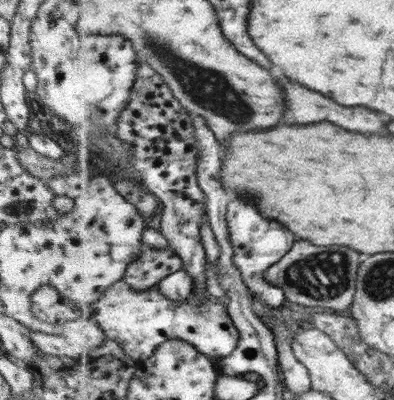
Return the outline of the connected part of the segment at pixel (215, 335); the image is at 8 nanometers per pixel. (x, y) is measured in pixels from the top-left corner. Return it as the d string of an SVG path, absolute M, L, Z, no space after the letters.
M122 280L111 286L91 309L90 325L99 323L104 335L116 339L126 354L138 362L153 357L160 345L173 339L194 344L203 355L214 360L233 354L240 342L241 334L228 312L228 305L214 296L200 303L192 293L187 299L175 301L169 299L159 286L137 291Z

